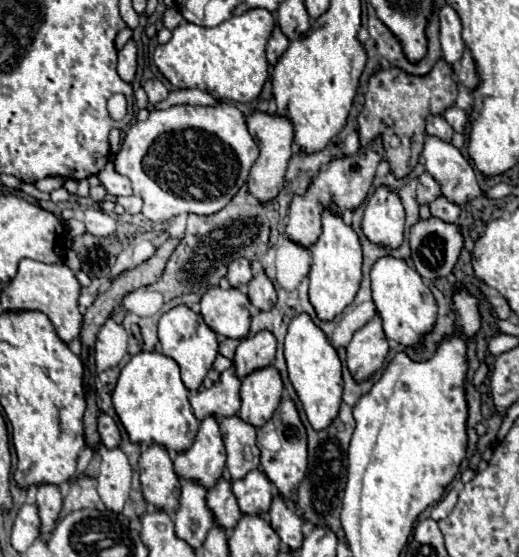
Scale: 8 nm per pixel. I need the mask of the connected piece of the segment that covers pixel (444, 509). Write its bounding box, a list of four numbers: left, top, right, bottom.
[430,492,458,520]

